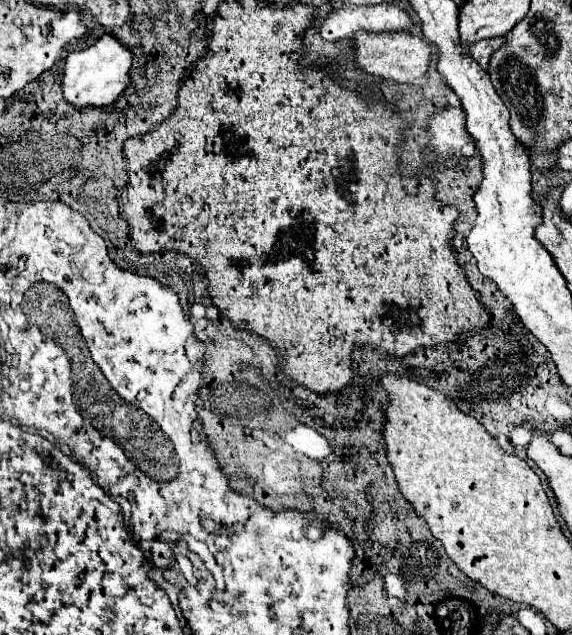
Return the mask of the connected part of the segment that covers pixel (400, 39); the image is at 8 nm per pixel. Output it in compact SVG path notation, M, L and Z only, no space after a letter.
M355 33L353 39L357 49L355 63L365 73L373 73L397 83L413 83L427 77L429 65L435 57L433 45L411 33Z

